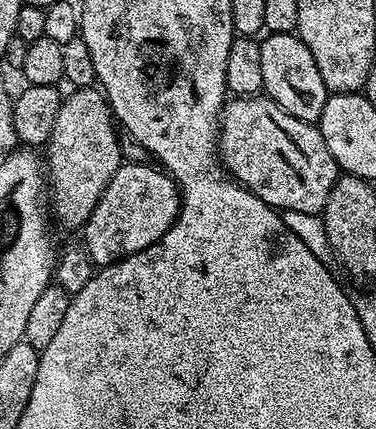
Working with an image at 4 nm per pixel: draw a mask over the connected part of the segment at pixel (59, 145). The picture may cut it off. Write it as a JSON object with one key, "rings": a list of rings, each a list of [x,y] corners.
{"rings":[[[94,86],[80,88],[71,93],[71,96],[67,95],[63,99],[56,114],[50,138],[44,145],[44,151],[46,151],[46,156],[44,152],[44,172],[48,177],[49,199],[50,196],[54,199],[53,219],[55,216],[66,228],[81,229],[92,214],[96,202],[100,202],[100,194],[104,194],[112,174],[116,174],[116,170],[122,167],[124,157],[122,157],[122,144],[118,141],[119,129],[116,127],[116,121],[105,95]]]}

